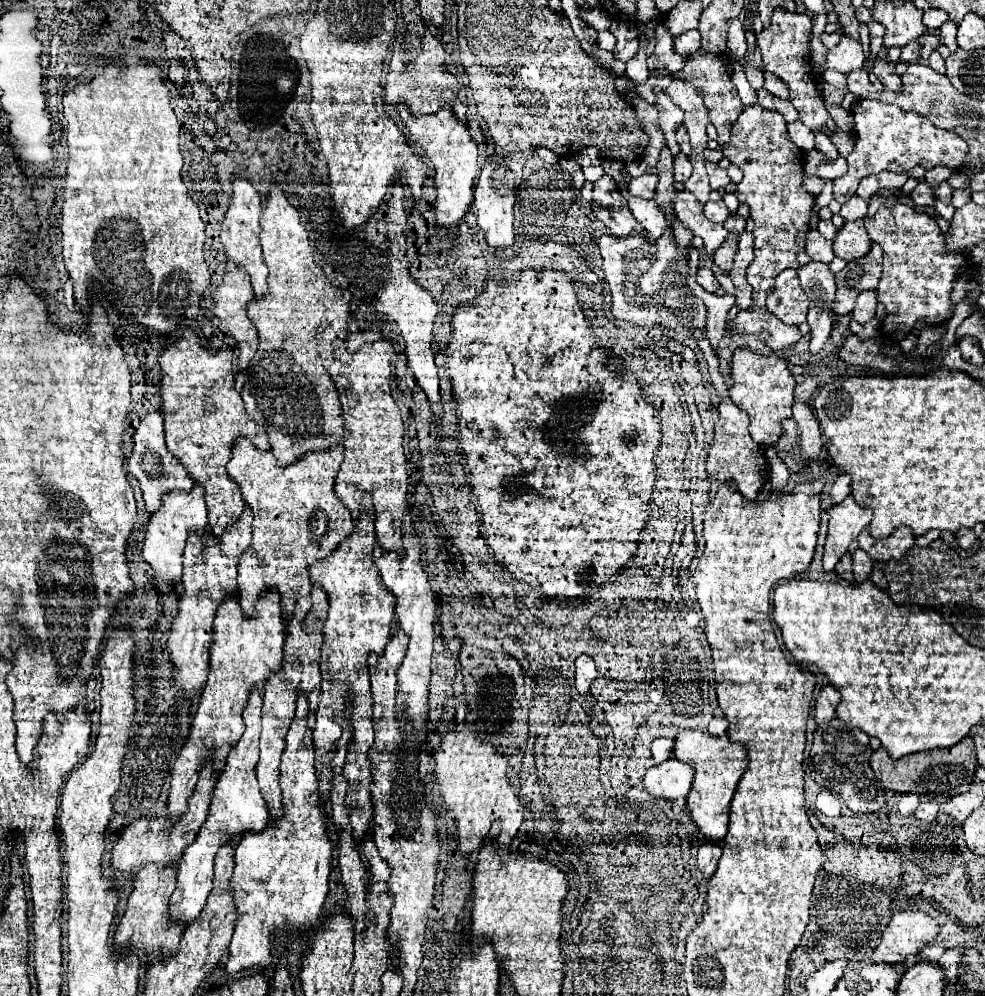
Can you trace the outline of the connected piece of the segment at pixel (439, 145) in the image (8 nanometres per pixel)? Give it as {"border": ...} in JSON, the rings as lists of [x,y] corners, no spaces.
{"border":[[[402,108],[402,114],[404,116],[404,128],[406,128],[406,134],[408,134],[408,140],[412,140],[416,146],[422,146],[422,152],[424,152],[424,158],[430,160],[434,164],[434,170],[436,170],[436,176],[434,176],[434,182],[436,182],[436,190],[438,190],[438,198],[436,198],[436,206],[434,206],[434,212],[436,212],[436,222],[440,226],[448,226],[448,220],[462,220],[472,204],[472,186],[474,186],[474,180],[480,172],[480,166],[478,166],[478,144],[474,142],[472,134],[468,128],[464,128],[464,122],[458,120],[458,116],[450,110],[450,108],[444,108],[440,112],[432,112],[432,114],[418,114],[418,116],[412,116],[412,112],[404,112]]]}

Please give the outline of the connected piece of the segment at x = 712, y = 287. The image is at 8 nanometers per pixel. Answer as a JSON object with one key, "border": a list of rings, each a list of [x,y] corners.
{"border":[[[698,268],[698,272],[696,272],[696,282],[698,282],[706,292],[710,292],[710,294],[714,294],[714,292],[720,288],[720,284],[718,284],[718,280],[716,280],[716,276],[712,274],[710,268]]]}

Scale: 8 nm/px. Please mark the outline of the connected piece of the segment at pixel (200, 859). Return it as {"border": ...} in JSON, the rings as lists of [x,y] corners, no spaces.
{"border":[[[254,688],[252,696],[248,698],[248,704],[244,708],[244,724],[246,730],[242,738],[232,746],[228,752],[224,770],[218,774],[216,788],[212,792],[212,804],[210,812],[196,834],[196,840],[184,850],[184,856],[178,864],[178,884],[170,898],[170,916],[174,920],[180,920],[184,926],[192,924],[192,920],[200,914],[200,910],[206,904],[208,892],[212,890],[212,868],[214,868],[214,856],[226,842],[236,840],[242,832],[262,832],[268,824],[268,806],[266,800],[260,794],[258,780],[256,780],[256,764],[258,764],[258,738],[260,738],[260,708],[262,708],[262,696],[260,690]]]}

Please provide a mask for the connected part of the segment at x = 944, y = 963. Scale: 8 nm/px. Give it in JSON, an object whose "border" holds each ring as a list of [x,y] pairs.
{"border":[[[954,947],[944,952],[944,956],[940,958],[940,968],[946,972],[946,978],[955,978],[958,975],[959,964],[963,962],[964,953],[966,949],[964,947]]]}

